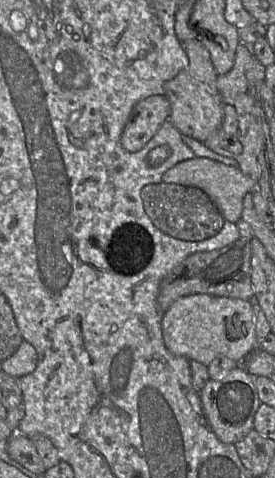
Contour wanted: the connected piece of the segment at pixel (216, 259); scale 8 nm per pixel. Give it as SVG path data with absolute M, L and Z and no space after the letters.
M239 238L221 249L197 252L188 256L162 280L157 297L158 307L164 314L174 301L193 294L249 301L254 296L251 284L250 240Z

